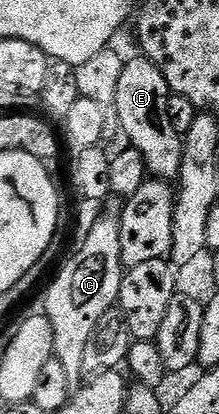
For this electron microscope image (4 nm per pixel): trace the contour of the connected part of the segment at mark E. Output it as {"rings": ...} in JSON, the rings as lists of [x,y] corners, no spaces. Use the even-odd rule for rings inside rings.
{"rings":[[[127,58],[122,64],[112,111],[118,114],[118,123],[130,138],[129,142],[143,155],[147,172],[155,179],[174,181],[182,164],[182,139],[176,129],[172,129],[172,120],[168,118],[168,101],[172,92],[168,81],[164,81],[164,73],[156,69],[151,59],[137,58]]]}

